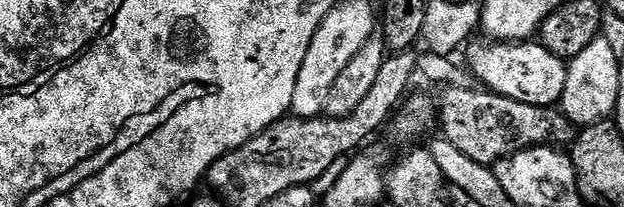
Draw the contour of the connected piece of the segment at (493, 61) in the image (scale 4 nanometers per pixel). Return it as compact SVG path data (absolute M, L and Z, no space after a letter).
M473 40L468 43L469 63L467 69L477 78L478 83L484 89L501 94L511 100L519 100L519 104L531 104L532 106L556 107L563 96L565 87L566 59L555 56L555 52L547 52L547 48L537 40L523 42L494 42L492 40Z

